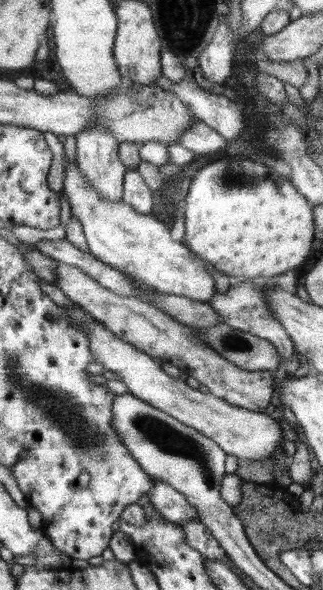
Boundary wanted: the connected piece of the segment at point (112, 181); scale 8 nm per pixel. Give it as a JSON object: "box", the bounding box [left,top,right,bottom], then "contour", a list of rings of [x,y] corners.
{"box":[76,127,126,202],"contour":[[[90,127],[84,133],[78,133],[76,138],[76,163],[87,185],[103,200],[108,202],[123,201],[123,184],[126,167],[118,155],[119,143],[116,137],[104,127]]]}

